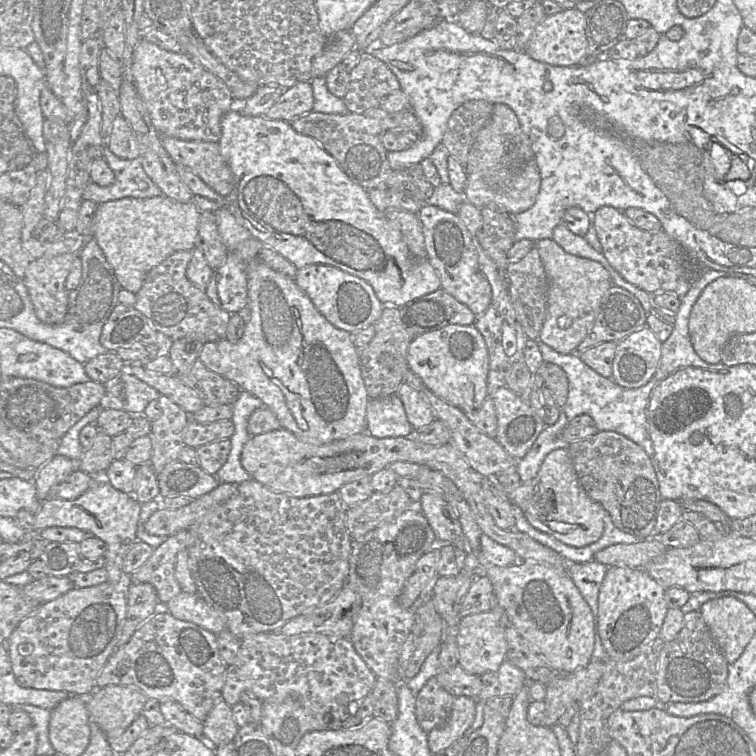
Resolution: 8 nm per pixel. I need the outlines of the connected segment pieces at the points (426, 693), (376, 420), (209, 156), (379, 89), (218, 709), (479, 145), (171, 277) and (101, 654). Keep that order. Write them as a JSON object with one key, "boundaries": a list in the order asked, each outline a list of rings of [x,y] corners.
{"boundaries":[[[[435,677],[416,694],[415,714],[421,728],[429,733],[450,717],[455,696],[439,685]]],[[[396,395],[370,399],[366,409],[366,433],[376,438],[410,437],[415,431],[407,419],[404,405]]],[[[162,137],[162,144],[175,165],[192,170],[221,197],[230,196],[235,188],[234,176],[218,142]]],[[[370,50],[361,52],[358,64],[349,74],[348,90],[343,101],[351,113],[378,108],[386,96],[401,91],[396,76]]],[[[221,698],[203,721],[202,739],[218,747],[232,742],[238,729],[231,706]]],[[[494,104],[492,116],[477,134],[468,156],[465,169],[468,174],[464,199],[479,209],[490,208],[516,215],[531,208],[539,194],[541,177],[535,161],[525,167],[509,168],[511,144],[519,135],[520,124],[515,113],[503,104]]],[[[192,250],[177,251],[154,267],[135,293],[136,302],[133,306],[157,331],[174,341],[184,337],[195,337],[207,342],[226,338],[231,313],[218,308],[204,289],[189,280],[187,266],[191,258]]],[[[130,575],[126,580],[113,585],[106,581],[97,586],[74,588],[58,598],[41,604],[25,617],[7,639],[9,659],[13,673],[24,687],[65,691],[70,695],[87,697],[95,689],[97,676],[111,655],[118,649],[127,614],[127,592]]]]}

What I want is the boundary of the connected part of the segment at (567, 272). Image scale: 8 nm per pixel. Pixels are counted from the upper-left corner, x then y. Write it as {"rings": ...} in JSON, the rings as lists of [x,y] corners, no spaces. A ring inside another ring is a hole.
{"rings":[[[551,238],[537,241],[536,248],[548,279],[546,319],[538,338],[561,354],[573,353],[593,325],[601,303],[612,286],[611,277],[599,262],[571,255]]]}

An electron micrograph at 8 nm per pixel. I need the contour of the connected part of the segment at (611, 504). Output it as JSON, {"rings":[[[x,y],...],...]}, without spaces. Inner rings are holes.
{"rings":[[[599,431],[589,438],[568,443],[567,450],[582,488],[603,506],[614,525],[639,540],[651,539],[663,498],[653,464],[643,448],[617,432]]]}

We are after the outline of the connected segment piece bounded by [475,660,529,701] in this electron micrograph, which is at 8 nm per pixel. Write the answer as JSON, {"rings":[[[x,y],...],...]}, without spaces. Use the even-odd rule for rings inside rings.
{"rings":[[[507,660],[497,670],[484,673],[479,677],[483,687],[475,698],[477,701],[496,696],[514,696],[529,684],[523,671]]]}

